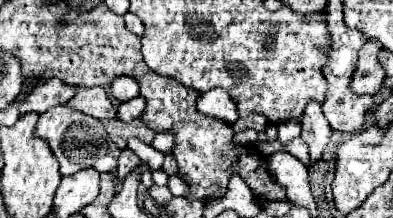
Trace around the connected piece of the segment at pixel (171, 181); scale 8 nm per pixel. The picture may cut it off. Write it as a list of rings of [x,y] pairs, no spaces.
[[[170,175],[170,177],[168,177],[168,189],[170,189],[170,193],[176,195],[176,197],[186,195],[186,193],[190,191],[188,183],[184,183],[184,181],[182,181],[180,177],[176,177],[176,175]]]

